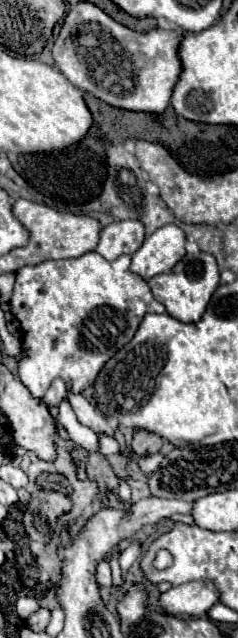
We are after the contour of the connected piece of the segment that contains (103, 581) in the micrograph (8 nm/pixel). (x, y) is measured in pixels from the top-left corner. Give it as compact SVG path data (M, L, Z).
M101 563L97 567L97 583L101 587L111 587L111 567L109 567L109 563Z

